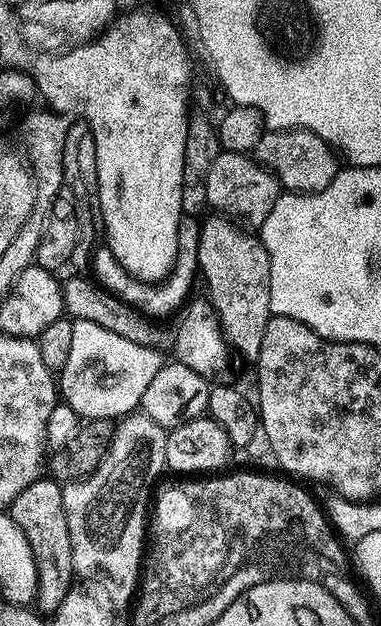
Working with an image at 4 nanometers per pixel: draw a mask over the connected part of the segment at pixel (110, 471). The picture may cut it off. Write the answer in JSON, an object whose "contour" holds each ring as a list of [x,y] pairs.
{"contour":[[[136,410],[114,425],[107,451],[93,475],[62,485],[75,575],[96,580],[119,600],[130,601],[137,592],[145,559],[149,501],[156,487],[155,479],[165,472],[167,462],[167,433],[168,429],[157,426],[153,418]]]}

